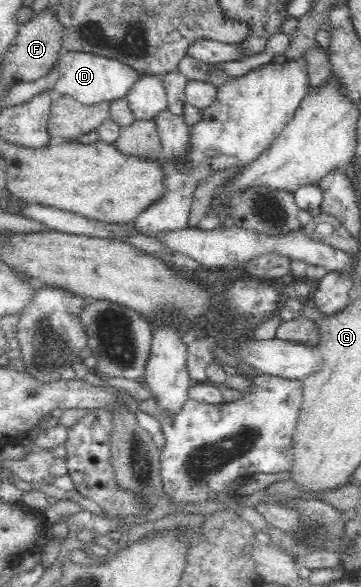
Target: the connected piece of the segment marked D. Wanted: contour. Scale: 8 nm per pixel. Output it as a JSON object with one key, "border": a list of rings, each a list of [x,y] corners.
{"border":[[[66,51],[58,60],[59,79],[53,90],[56,95],[67,95],[84,105],[92,105],[105,101],[114,101],[126,96],[135,82],[141,80],[145,73],[137,73],[129,65],[107,58],[100,54]]]}

